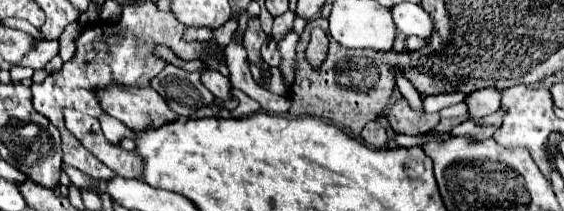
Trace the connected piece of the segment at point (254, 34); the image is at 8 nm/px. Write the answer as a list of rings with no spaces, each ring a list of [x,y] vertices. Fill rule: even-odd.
[[[252,17],[248,21],[248,27],[246,27],[246,33],[244,33],[244,45],[246,45],[246,51],[248,51],[248,59],[256,65],[262,65],[262,55],[260,55],[260,47],[266,39],[266,33],[260,29],[260,21],[258,17]]]

